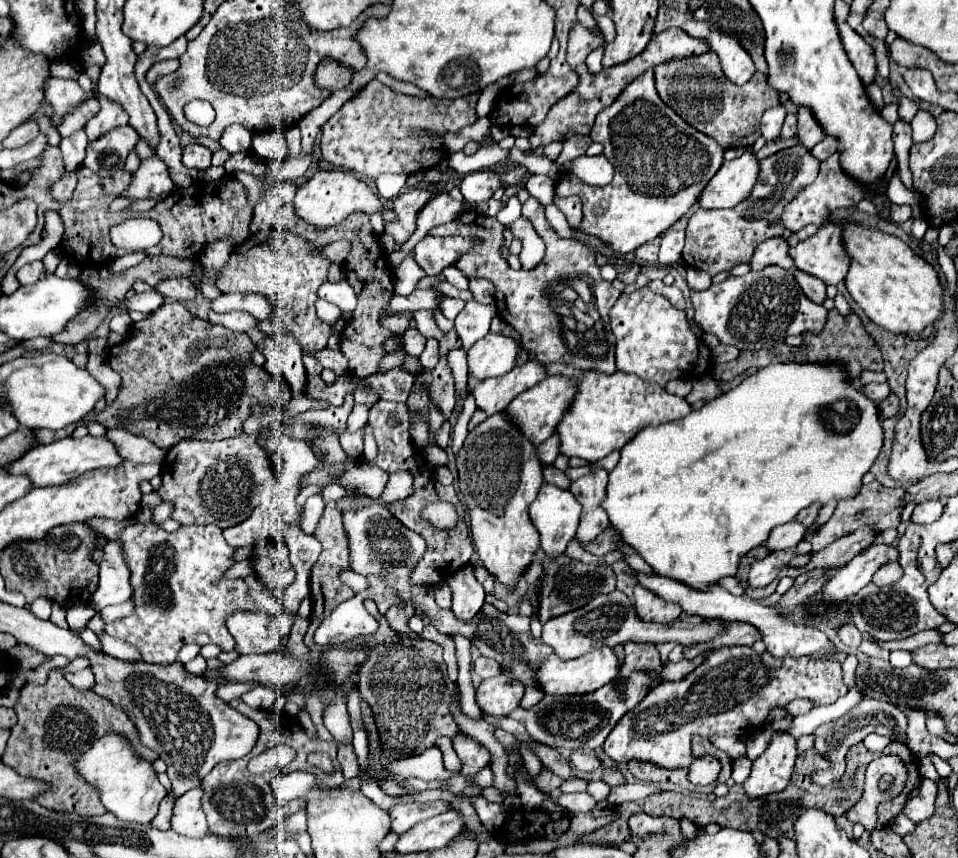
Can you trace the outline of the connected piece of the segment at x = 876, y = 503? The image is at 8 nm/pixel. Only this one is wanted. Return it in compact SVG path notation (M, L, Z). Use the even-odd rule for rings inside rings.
M872 481L870 485L862 485L860 491L856 493L856 497L838 503L832 519L826 525L818 527L818 531L814 531L814 533L806 533L804 539L808 539L812 543L812 551L820 551L826 545L830 545L832 541L836 541L836 539L840 539L840 537L848 535L852 531L860 529L860 527L866 527L866 525L872 527L872 529L876 529L876 531L884 531L884 529L890 529L890 527L898 527L902 493L904 493L902 487L888 489L888 487L882 487L878 481Z

